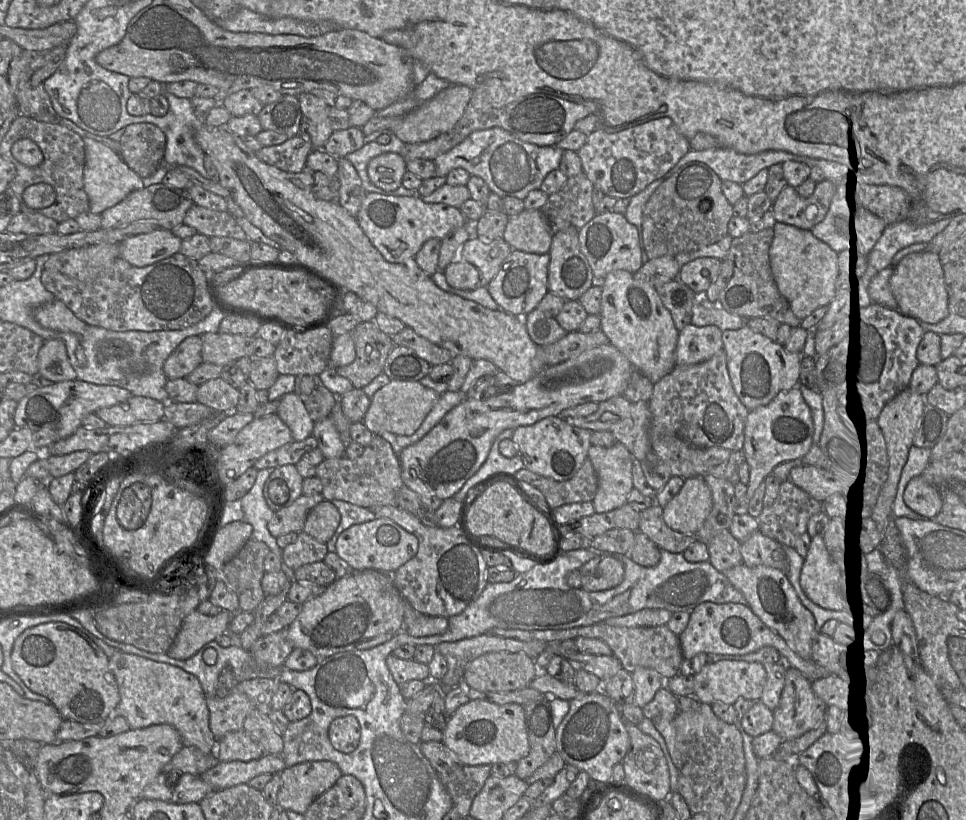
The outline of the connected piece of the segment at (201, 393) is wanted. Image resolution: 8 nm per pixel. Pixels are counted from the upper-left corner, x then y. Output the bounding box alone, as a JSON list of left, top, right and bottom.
[197,377,239,413]

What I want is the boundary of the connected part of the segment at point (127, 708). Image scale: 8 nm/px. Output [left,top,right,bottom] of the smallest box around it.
[108,651,217,754]

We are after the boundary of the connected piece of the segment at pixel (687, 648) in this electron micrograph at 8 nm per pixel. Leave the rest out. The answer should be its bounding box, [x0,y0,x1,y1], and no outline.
[678,602,829,681]

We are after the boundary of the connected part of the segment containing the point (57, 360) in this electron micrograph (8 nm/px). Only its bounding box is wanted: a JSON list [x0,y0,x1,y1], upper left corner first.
[38,339,77,383]

